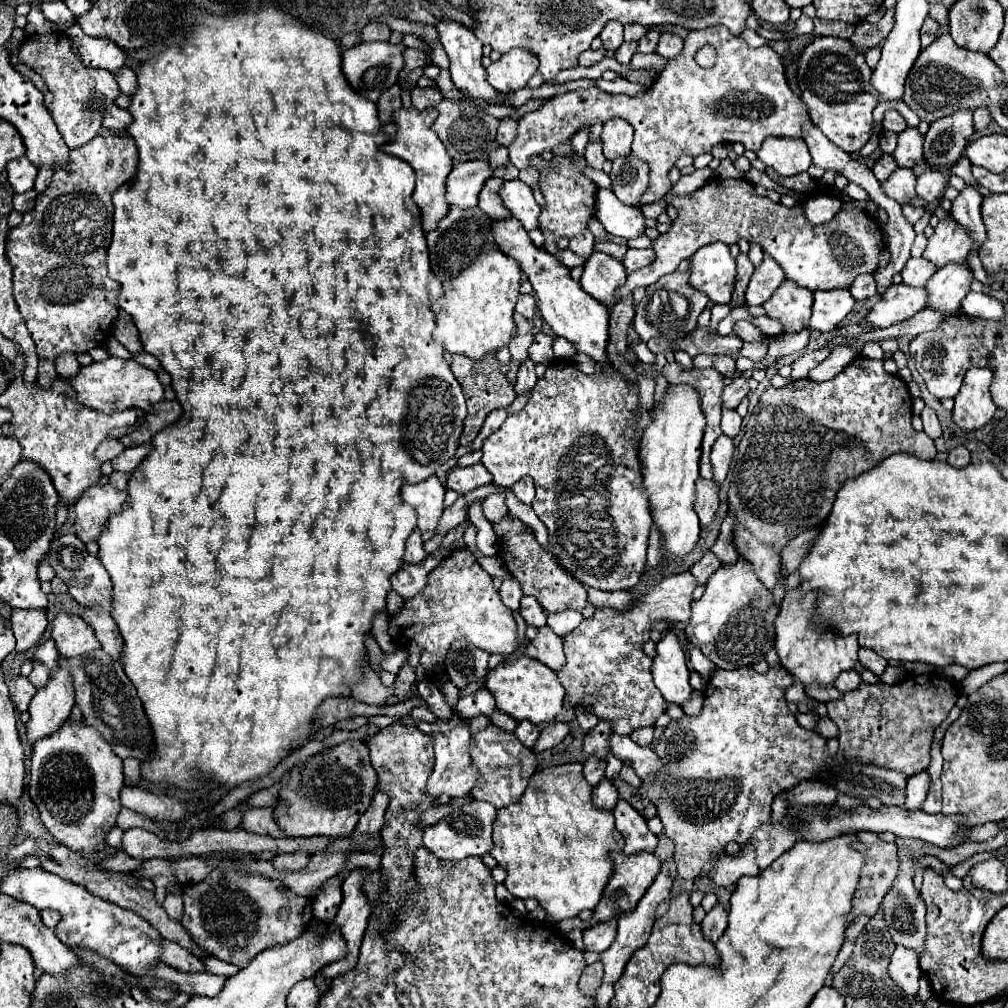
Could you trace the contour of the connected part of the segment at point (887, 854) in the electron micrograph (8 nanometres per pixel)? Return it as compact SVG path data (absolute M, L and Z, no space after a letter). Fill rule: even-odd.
M859 832L855 850L867 854L867 864L863 866L859 888L853 900L853 910L847 922L853 922L863 912L873 916L879 910L887 888L891 888L897 876L895 844L883 842L875 832Z

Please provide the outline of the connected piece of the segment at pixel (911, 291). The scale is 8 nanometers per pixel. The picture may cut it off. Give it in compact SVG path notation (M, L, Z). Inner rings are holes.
M905 284L889 286L887 292L873 304L863 322L871 328L887 328L899 324L925 308L927 292L923 288L907 288Z

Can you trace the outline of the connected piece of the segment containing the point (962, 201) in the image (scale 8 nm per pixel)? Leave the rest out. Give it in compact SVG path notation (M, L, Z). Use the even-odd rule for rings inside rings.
M967 186L953 200L953 208L951 208L951 216L959 220L959 224L973 236L977 248L983 246L983 242L987 240L987 232L981 220L981 200L983 196L973 186Z

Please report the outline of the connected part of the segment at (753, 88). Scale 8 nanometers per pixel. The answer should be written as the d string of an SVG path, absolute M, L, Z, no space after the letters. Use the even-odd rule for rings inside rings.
M713 26L691 30L681 54L665 66L641 96L607 94L593 86L545 100L541 108L519 118L519 136L515 144L509 146L509 158L519 170L529 168L533 156L541 156L545 150L569 142L575 132L611 118L623 118L635 128L633 154L649 166L649 188L641 204L651 204L659 202L671 190L667 174L679 156L711 152L719 142L741 142L745 150L757 152L767 136L801 138L803 122L809 120L809 112L803 100L789 88L785 66L777 52L769 46L751 48L727 28ZM705 44L717 50L717 64L709 70L693 60L695 52Z

